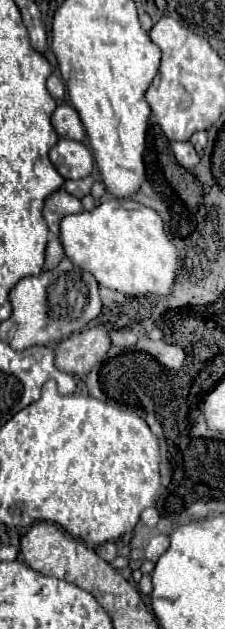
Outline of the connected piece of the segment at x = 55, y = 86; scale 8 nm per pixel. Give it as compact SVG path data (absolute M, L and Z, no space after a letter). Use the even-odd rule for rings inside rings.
M51 75L51 77L47 79L47 89L49 89L49 93L51 93L53 99L63 99L63 95L65 95L65 85L63 85L63 81L61 81L59 77L55 77L55 75Z

